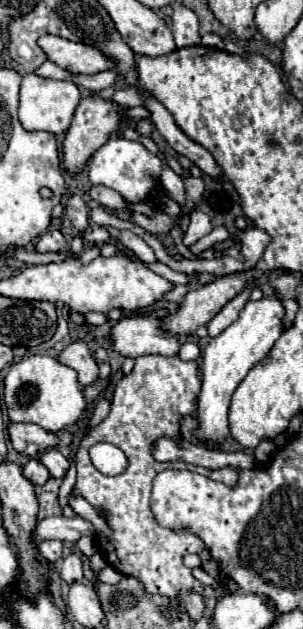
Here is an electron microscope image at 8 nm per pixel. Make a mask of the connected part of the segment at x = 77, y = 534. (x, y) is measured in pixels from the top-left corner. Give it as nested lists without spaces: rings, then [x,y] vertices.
[[[54,515],[54,517],[46,517],[40,519],[34,527],[32,539],[34,543],[42,543],[48,539],[58,539],[58,541],[70,541],[76,543],[80,537],[92,537],[94,535],[94,527],[92,523],[88,523],[82,517],[62,517],[62,515]]]

